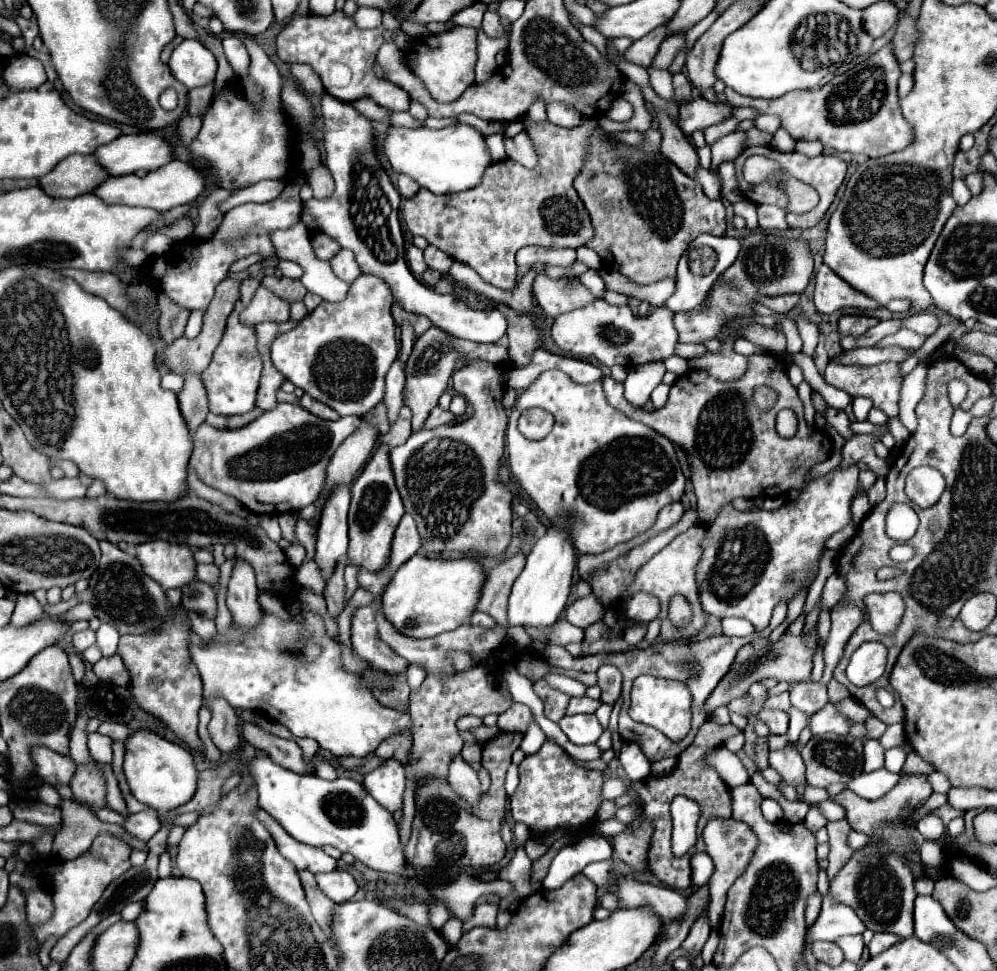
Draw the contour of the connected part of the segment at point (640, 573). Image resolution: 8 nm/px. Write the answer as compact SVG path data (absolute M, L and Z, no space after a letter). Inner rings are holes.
M697 524L692 528L689 528L686 532L678 535L671 544L667 544L660 552L655 554L646 564L641 566L633 578L633 582L629 584L629 588L621 594L623 600L617 600L619 602L619 608L615 610L621 610L625 606L625 598L633 596L635 592L649 592L653 596L659 598L661 602L661 610L657 614L659 622L661 622L661 632L659 632L659 638L665 640L665 642L673 642L673 640L691 640L695 638L703 628L705 628L705 612L701 608L701 600L699 600L699 592L697 592L697 584L695 584L695 566L699 564L701 560L701 554L703 554L703 540L707 536L707 528L703 524ZM673 594L683 594L691 606L693 606L693 622L683 626L683 628L675 628L669 624L669 618L667 618L667 610L669 610L669 598Z

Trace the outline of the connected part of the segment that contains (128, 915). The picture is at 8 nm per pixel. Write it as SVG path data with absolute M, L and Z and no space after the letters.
M143 900L141 902L131 902L129 906L123 908L121 916L123 916L123 920L137 920L139 914L141 914L141 910L143 910Z

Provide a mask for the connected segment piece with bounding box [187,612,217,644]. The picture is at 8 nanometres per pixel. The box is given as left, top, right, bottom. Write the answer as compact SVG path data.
M187 612L187 614L189 614L189 620L191 620L191 626L193 626L193 632L199 634L199 638L203 640L203 644L213 642L213 638L217 634L215 622L207 620L207 618L201 618L199 614L193 614L193 612Z

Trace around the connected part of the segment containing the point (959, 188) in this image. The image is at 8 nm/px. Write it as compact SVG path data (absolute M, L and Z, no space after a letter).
M953 180L953 190L951 190L951 196L953 196L953 200L957 202L957 206L965 206L965 204L971 200L969 188L965 186L965 182L963 182L963 180Z

